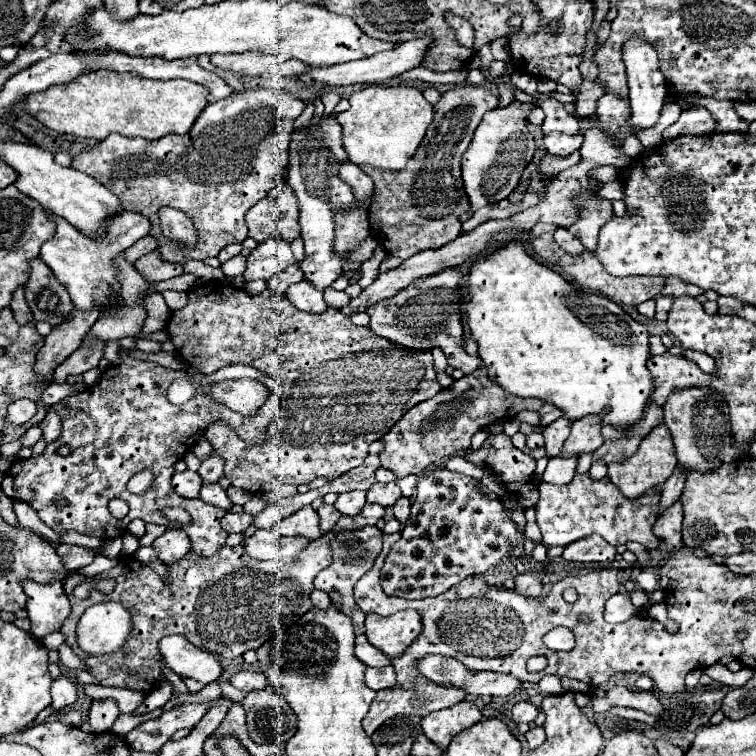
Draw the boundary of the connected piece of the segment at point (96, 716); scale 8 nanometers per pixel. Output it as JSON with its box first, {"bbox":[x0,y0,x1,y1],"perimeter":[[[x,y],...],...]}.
{"bbox":[89,698,119,734],"perimeter":[[[111,698],[93,700],[91,708],[89,708],[89,726],[95,734],[109,732],[117,716],[119,716],[119,708],[117,708],[115,700],[111,700]]]}

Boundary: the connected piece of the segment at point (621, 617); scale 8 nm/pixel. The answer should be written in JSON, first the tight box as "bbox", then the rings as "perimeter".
{"bbox":[605,592,637,622],"perimeter":[[[617,592],[607,604],[605,604],[605,620],[607,622],[625,622],[631,616],[637,614],[637,608],[631,604],[627,592]]]}

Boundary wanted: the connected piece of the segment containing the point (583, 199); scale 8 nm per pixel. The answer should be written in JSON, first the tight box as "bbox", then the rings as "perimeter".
{"bbox":[567,192,613,250],"perimeter":[[[597,192],[593,194],[581,194],[579,198],[575,198],[583,204],[583,210],[579,214],[579,220],[569,226],[567,230],[577,236],[581,240],[581,244],[587,250],[595,250],[597,248],[597,234],[601,230],[601,226],[613,218],[613,208],[611,202],[605,198],[599,198]]]}

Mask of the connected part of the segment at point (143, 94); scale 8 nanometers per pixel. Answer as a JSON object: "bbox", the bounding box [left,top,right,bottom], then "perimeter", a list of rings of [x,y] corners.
{"bbox":[23,70,207,140],"perimeter":[[[95,70],[85,72],[85,76],[77,76],[75,80],[67,84],[51,86],[45,92],[31,94],[23,100],[23,108],[27,114],[37,118],[41,124],[45,124],[51,130],[75,134],[81,138],[95,138],[105,140],[109,134],[117,132],[123,136],[139,136],[145,140],[155,140],[165,134],[187,134],[201,110],[207,106],[207,88],[189,82],[189,80],[149,80],[135,72],[111,72],[111,70]]]}

